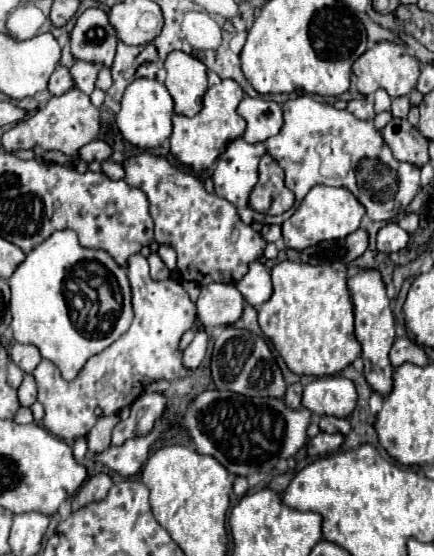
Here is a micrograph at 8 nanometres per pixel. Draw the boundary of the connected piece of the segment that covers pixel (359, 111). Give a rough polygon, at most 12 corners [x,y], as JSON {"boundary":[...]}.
{"boundary":[[374,100],[348,102],[348,112],[360,120],[374,120]]}

